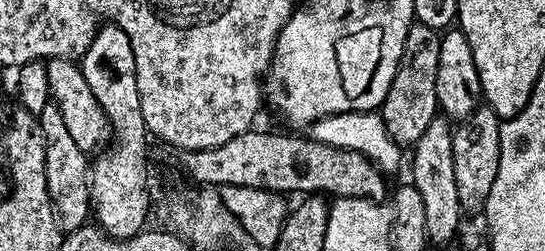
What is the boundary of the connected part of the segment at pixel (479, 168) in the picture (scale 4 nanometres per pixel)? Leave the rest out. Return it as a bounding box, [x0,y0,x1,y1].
[451,105,501,214]

